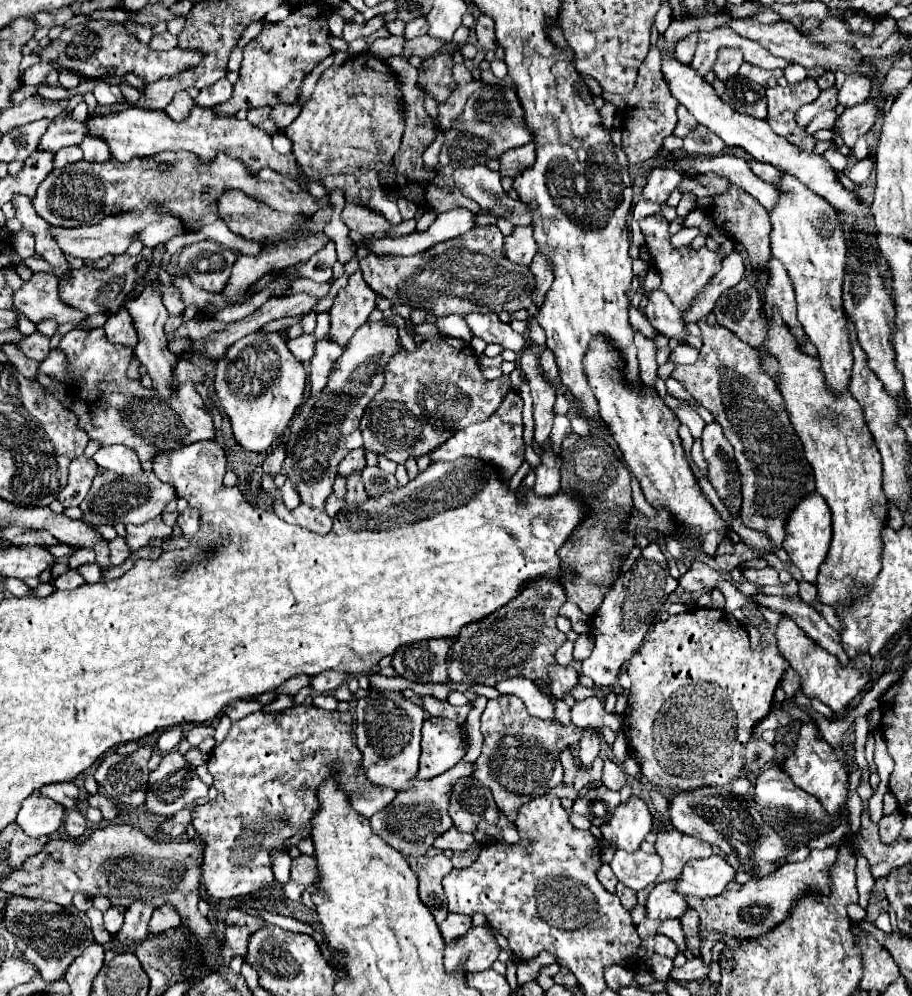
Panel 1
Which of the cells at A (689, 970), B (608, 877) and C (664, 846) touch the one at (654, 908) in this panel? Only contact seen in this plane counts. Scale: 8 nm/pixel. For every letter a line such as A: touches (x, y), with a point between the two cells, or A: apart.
A: apart
B: apart
C: touches (664, 881)

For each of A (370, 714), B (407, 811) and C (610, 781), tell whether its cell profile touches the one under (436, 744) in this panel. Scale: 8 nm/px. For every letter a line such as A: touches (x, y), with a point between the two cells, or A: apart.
A: touches (420, 747)
B: touches (439, 774)
C: apart

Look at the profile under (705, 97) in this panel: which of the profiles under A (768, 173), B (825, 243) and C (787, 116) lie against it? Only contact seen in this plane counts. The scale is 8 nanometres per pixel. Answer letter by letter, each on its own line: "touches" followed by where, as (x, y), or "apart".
A: touches (767, 163)
B: touches (812, 191)
C: touches (785, 138)

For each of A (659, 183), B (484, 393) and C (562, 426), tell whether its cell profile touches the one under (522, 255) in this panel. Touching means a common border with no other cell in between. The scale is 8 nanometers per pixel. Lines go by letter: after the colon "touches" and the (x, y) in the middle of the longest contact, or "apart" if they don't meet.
A: apart
B: apart
C: apart

